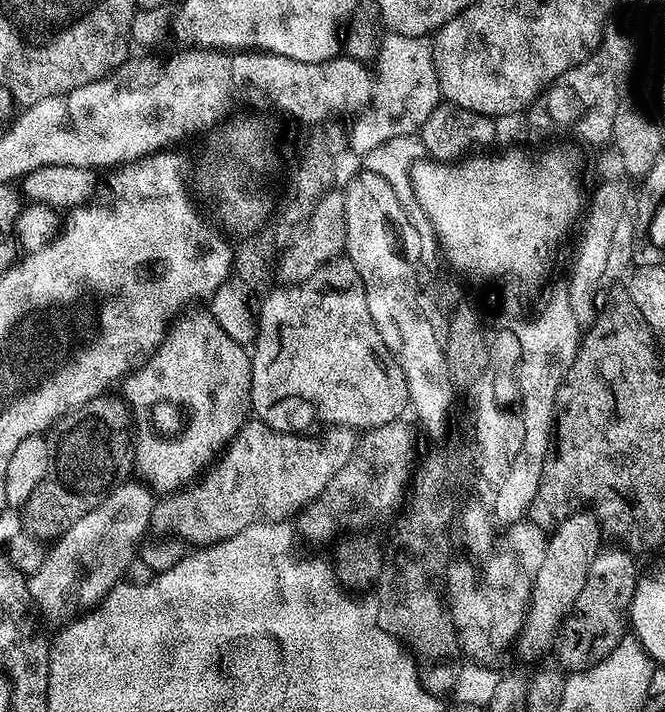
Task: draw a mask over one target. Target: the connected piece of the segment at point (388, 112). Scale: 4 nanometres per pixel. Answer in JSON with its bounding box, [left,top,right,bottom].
[349,31,442,158]

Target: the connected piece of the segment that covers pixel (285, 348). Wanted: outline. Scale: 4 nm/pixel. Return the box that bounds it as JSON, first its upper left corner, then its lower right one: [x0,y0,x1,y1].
[250,258,409,433]

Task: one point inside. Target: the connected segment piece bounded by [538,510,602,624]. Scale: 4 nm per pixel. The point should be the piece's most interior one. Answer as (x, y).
(570, 556)

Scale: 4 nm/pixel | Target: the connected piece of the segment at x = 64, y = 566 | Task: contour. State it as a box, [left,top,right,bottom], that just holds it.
[30,483,157,611]

